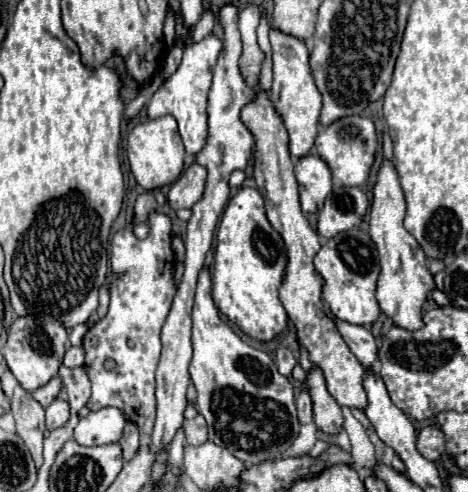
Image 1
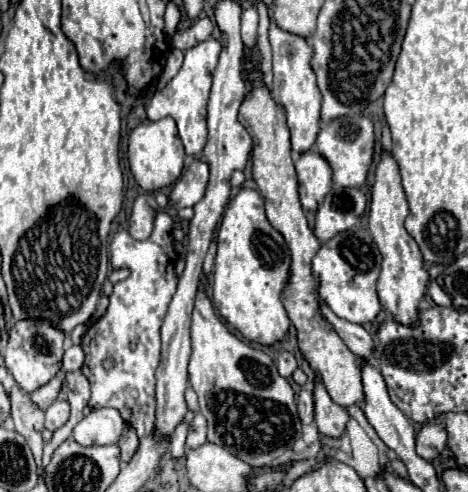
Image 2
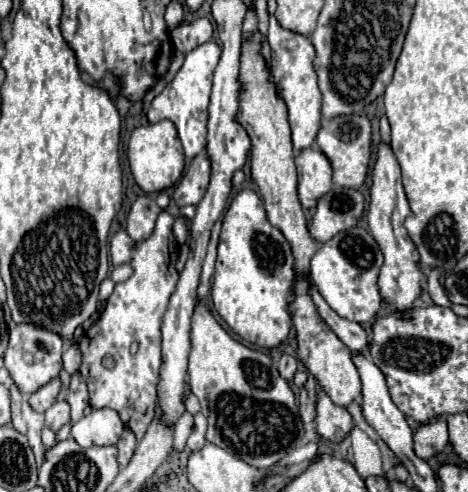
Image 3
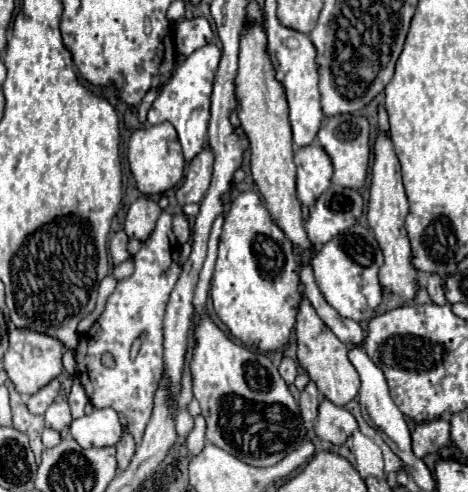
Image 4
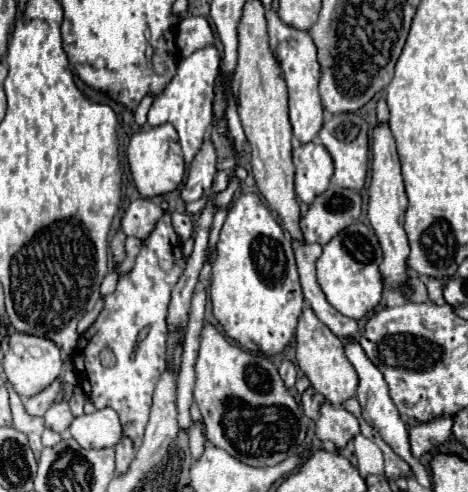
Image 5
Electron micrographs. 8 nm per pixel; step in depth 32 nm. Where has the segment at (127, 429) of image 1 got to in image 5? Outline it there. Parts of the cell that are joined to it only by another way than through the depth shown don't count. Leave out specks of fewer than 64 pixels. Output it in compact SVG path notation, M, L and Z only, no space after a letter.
M122 438L114 446L114 450L116 450L116 476L122 476L130 468L130 464L132 464L132 460L136 456L136 450L132 446L132 440L128 440L128 438Z

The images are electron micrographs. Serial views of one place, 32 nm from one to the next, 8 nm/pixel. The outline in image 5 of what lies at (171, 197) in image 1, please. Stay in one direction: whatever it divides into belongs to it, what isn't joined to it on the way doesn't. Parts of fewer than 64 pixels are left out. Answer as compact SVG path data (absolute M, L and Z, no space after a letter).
M210 136L204 138L200 152L194 156L194 162L188 172L186 186L182 190L182 198L186 202L198 200L202 194L206 194L212 188L214 176L216 176L216 164L218 164L218 154L216 146Z

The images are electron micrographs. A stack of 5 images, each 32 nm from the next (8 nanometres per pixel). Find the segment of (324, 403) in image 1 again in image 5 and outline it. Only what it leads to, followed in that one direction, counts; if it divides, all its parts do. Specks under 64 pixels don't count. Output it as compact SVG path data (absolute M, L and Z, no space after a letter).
M324 404L320 408L320 418L316 420L316 436L320 440L332 440L340 450L356 434L360 434L360 426L354 414L344 408L334 408L332 404Z

